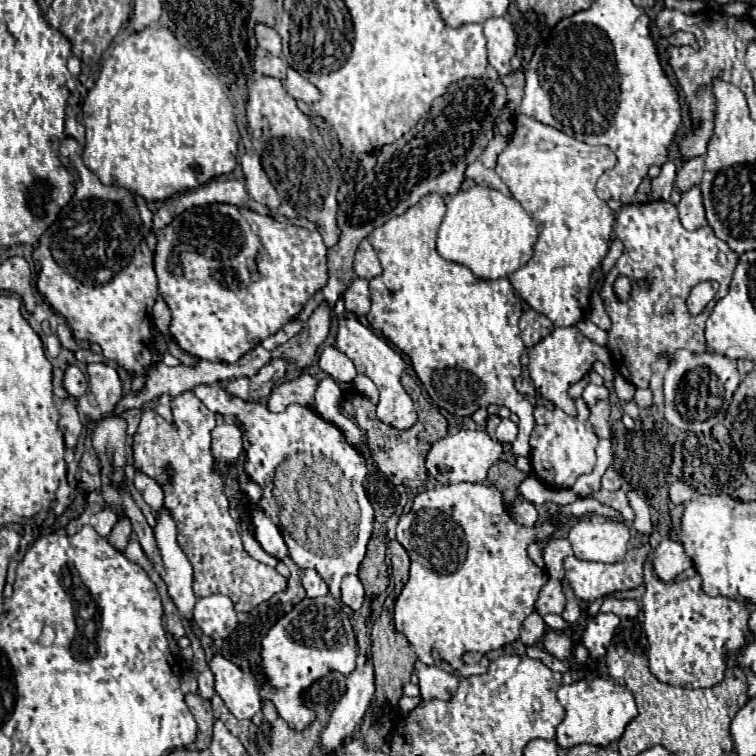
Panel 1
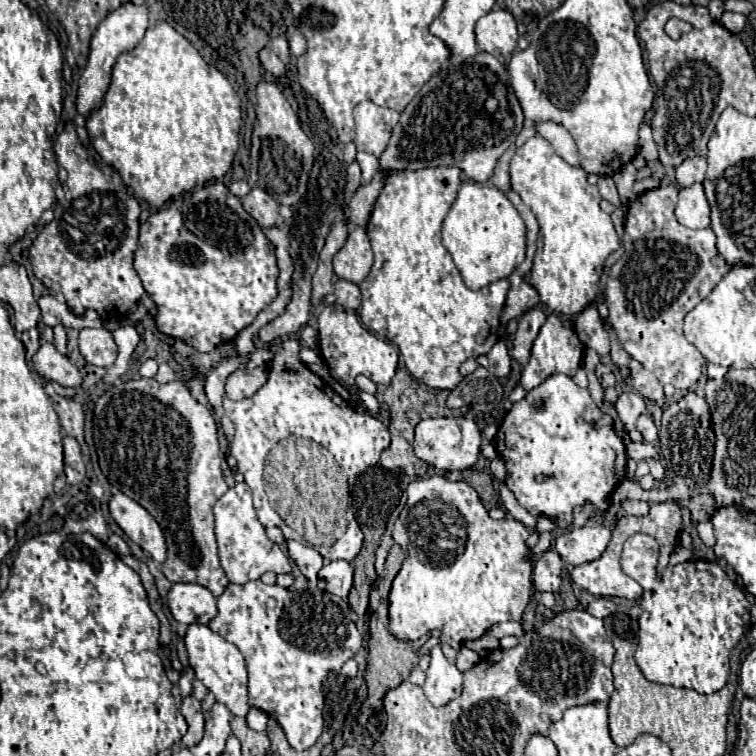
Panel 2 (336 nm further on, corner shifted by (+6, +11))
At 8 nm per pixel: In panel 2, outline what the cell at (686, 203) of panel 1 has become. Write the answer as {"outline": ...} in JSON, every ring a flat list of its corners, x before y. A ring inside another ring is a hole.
{"outline":[[693,184,679,190,679,202,675,208,679,224,687,228,707,228,709,226,709,204,701,184]]}

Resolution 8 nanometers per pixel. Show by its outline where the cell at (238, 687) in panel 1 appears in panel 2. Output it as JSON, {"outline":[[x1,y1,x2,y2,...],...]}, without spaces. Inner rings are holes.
{"outline":[[191,624,185,632,185,644,189,652,189,664,195,670,195,676,215,694,217,702,223,702,229,706,229,710,235,716,247,716,249,712,249,692,247,692,247,668,245,660,239,652,239,648,227,640,223,640,219,634,215,634,209,626]]}

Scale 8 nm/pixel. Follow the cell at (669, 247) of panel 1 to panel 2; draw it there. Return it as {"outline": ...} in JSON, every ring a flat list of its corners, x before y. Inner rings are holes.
{"outline":[[677,186,655,188,637,196,625,214,623,256,613,264,607,278,609,324,623,344,625,352,645,370,653,372,661,384,673,384,679,390,691,388,701,376,705,358,683,336,683,318,693,310,729,266,715,248,711,228,691,230,677,222,673,210]]}

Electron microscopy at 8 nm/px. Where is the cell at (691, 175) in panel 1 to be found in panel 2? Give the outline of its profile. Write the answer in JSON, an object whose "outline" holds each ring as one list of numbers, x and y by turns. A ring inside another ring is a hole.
{"outline":[[703,156,687,158,677,166,677,184,679,186,691,186,695,182,703,182,705,170,707,170,707,162]]}

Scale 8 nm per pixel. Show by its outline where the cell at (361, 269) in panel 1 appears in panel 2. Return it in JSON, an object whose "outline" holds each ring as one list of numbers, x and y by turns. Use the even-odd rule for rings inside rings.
{"outline":[[351,226,345,246,335,254,333,268,339,278,359,284,373,266,373,250,367,238,367,230,361,226]]}

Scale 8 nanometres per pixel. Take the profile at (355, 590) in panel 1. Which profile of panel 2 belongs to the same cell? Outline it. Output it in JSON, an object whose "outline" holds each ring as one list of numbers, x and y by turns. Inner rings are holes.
{"outline":[[345,560,327,562,319,570,319,584,317,586,325,592,347,598,351,586,353,586,353,568,351,568,351,564,345,562]]}

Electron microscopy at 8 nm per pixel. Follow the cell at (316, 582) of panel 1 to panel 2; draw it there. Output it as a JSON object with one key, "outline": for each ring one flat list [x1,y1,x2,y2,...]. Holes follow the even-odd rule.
{"outline":[[295,540,287,542,287,550,289,550,289,556,295,560,295,564,299,566,299,570,305,574,305,578,309,582,317,582,317,574,323,566,323,556,319,556,317,550]]}

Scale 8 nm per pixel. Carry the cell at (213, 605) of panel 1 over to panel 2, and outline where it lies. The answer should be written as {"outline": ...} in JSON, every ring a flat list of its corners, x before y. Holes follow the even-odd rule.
{"outline":[[173,584,169,610,181,624,209,624,217,616,217,600,201,584]]}

